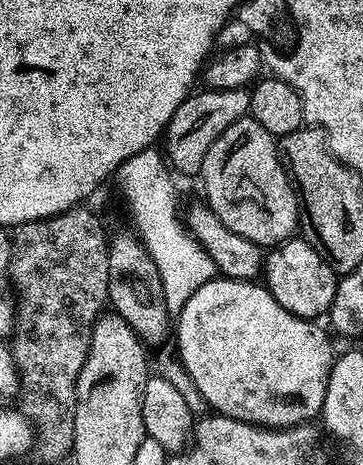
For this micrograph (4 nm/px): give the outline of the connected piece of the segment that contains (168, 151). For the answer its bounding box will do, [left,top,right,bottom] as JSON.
[164,88,250,175]

